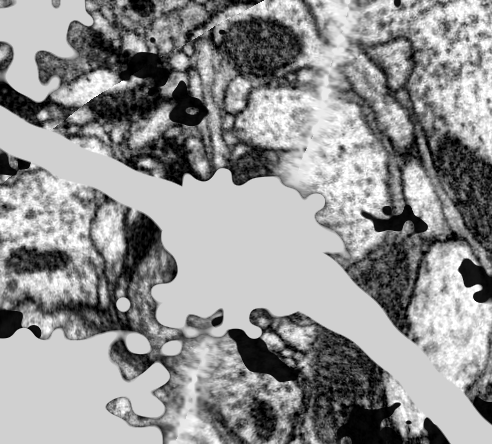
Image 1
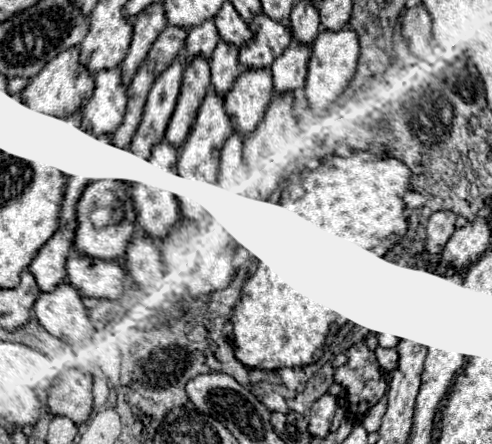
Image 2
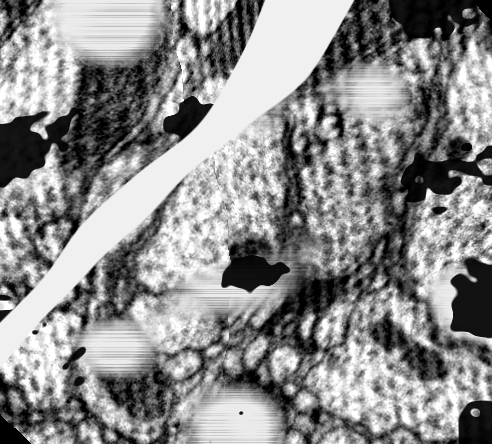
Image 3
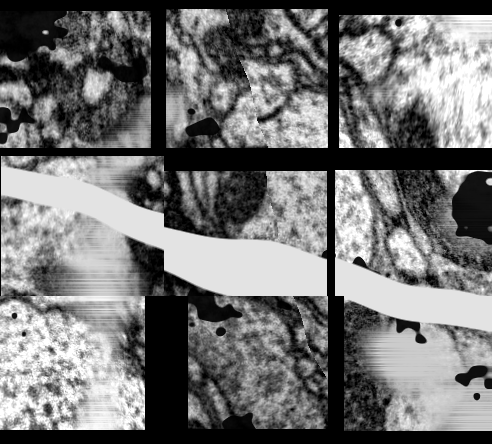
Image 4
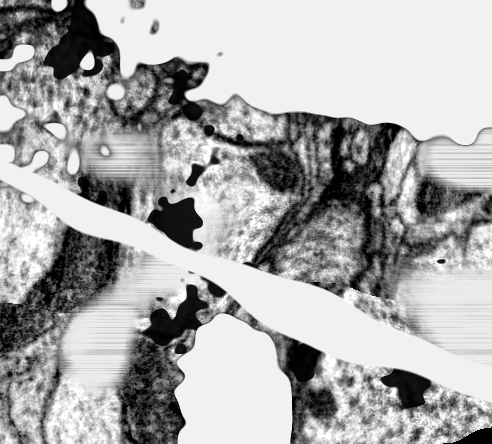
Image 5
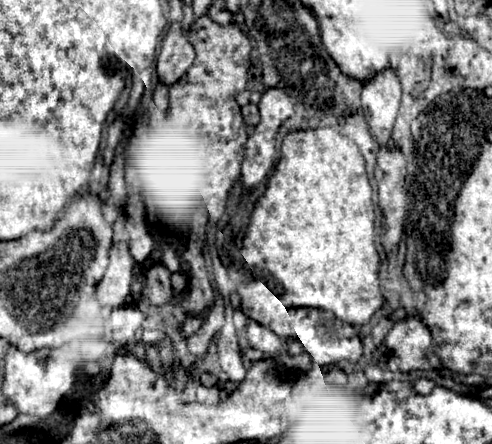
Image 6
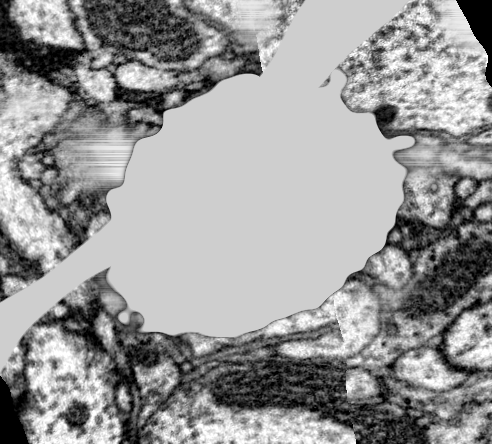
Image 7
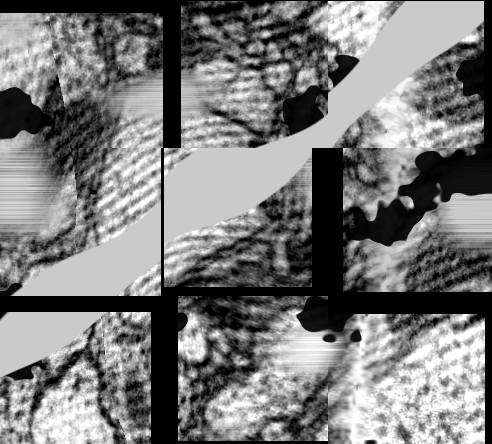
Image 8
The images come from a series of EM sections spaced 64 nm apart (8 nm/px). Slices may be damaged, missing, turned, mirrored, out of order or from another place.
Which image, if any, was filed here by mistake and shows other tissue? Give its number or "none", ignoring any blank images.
2

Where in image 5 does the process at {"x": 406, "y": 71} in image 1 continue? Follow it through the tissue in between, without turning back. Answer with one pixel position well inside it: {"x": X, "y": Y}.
{"x": 133, "y": 87}

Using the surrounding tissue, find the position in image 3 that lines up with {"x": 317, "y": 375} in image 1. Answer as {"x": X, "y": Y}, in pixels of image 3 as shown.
{"x": 342, "y": 68}

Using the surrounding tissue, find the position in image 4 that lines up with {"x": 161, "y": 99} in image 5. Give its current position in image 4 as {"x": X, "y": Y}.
{"x": 319, "y": 65}

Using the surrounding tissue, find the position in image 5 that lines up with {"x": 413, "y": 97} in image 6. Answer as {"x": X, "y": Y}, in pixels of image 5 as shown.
{"x": 45, "y": 346}

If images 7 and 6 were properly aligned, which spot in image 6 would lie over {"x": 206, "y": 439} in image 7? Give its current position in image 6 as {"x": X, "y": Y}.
{"x": 482, "y": 304}

